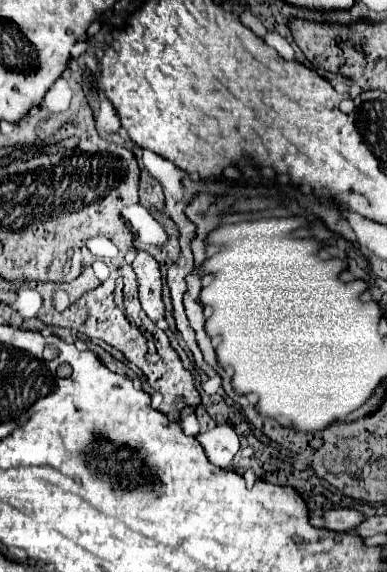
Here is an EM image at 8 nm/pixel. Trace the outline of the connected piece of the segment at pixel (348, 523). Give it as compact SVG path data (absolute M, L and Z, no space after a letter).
M338 508L338 510L330 510L324 514L326 518L326 528L334 530L334 532L350 532L354 530L354 526L358 526L358 522L362 522L366 516L358 510L348 510L348 508Z

